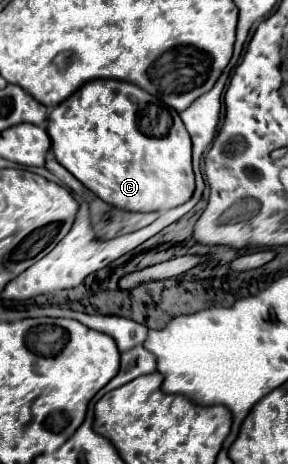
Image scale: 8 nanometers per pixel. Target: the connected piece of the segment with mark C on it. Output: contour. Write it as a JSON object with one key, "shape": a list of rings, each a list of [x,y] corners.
{"shape":[[[93,80],[81,90],[73,92],[65,102],[49,114],[49,138],[57,162],[65,166],[85,188],[95,192],[101,200],[131,212],[155,212],[181,206],[193,196],[195,178],[191,168],[191,138],[175,116],[157,96],[123,80]]]}

